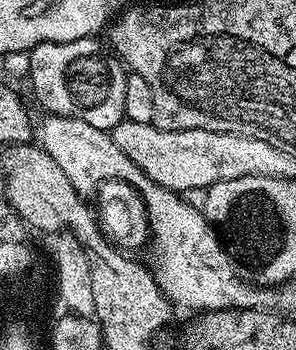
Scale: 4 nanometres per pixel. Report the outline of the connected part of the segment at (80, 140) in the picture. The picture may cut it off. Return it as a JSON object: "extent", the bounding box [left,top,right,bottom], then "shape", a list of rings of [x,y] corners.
{"extent":[38,113,273,313],"shape":[[[51,113],[43,116],[45,119],[38,123],[38,145],[54,161],[58,161],[62,173],[70,177],[70,185],[82,197],[95,196],[100,188],[100,184],[110,178],[124,179],[140,191],[144,198],[145,205],[148,207],[148,219],[151,227],[151,244],[156,245],[156,267],[154,274],[156,283],[163,289],[166,298],[177,308],[189,307],[192,313],[207,313],[209,311],[231,311],[233,309],[268,309],[273,306],[271,290],[265,289],[260,285],[253,285],[251,282],[243,283],[240,275],[236,272],[237,264],[230,254],[227,246],[222,242],[217,230],[208,222],[203,210],[199,206],[191,207],[187,203],[183,194],[167,191],[164,187],[159,187],[157,183],[143,175],[138,168],[114,145],[109,132],[98,129],[94,125],[86,125],[86,121],[75,119],[69,115],[54,115]]]}

